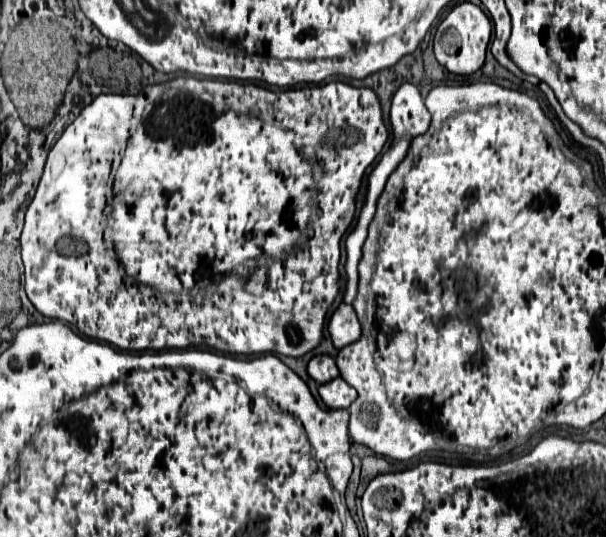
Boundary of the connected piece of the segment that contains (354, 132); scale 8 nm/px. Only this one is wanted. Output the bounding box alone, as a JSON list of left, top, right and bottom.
[20,77,388,357]

